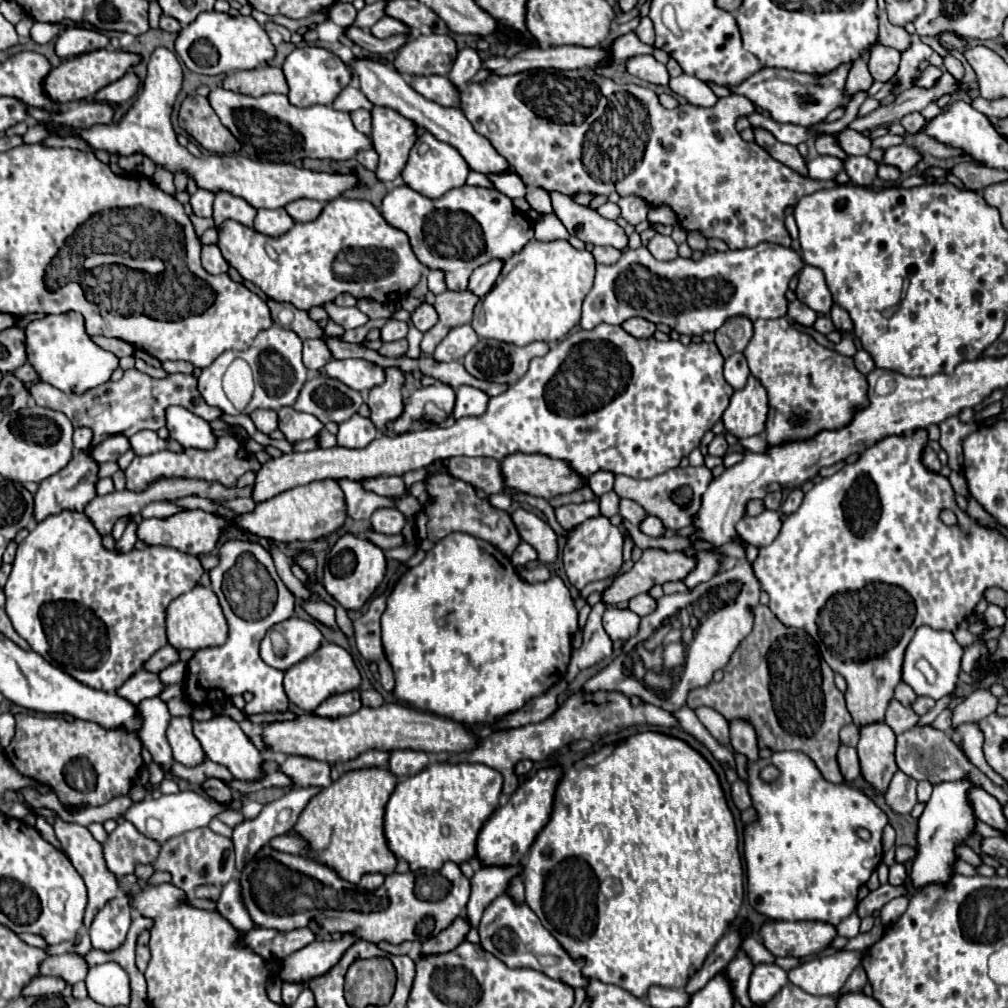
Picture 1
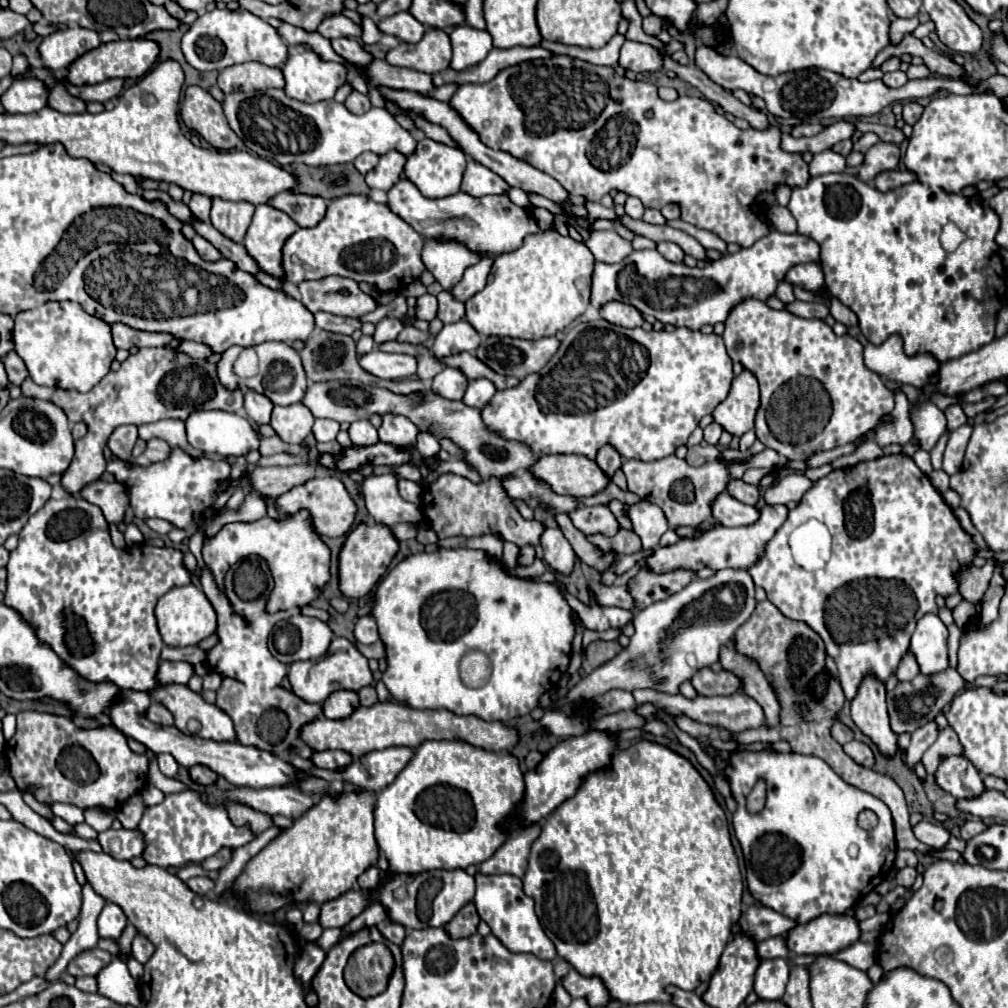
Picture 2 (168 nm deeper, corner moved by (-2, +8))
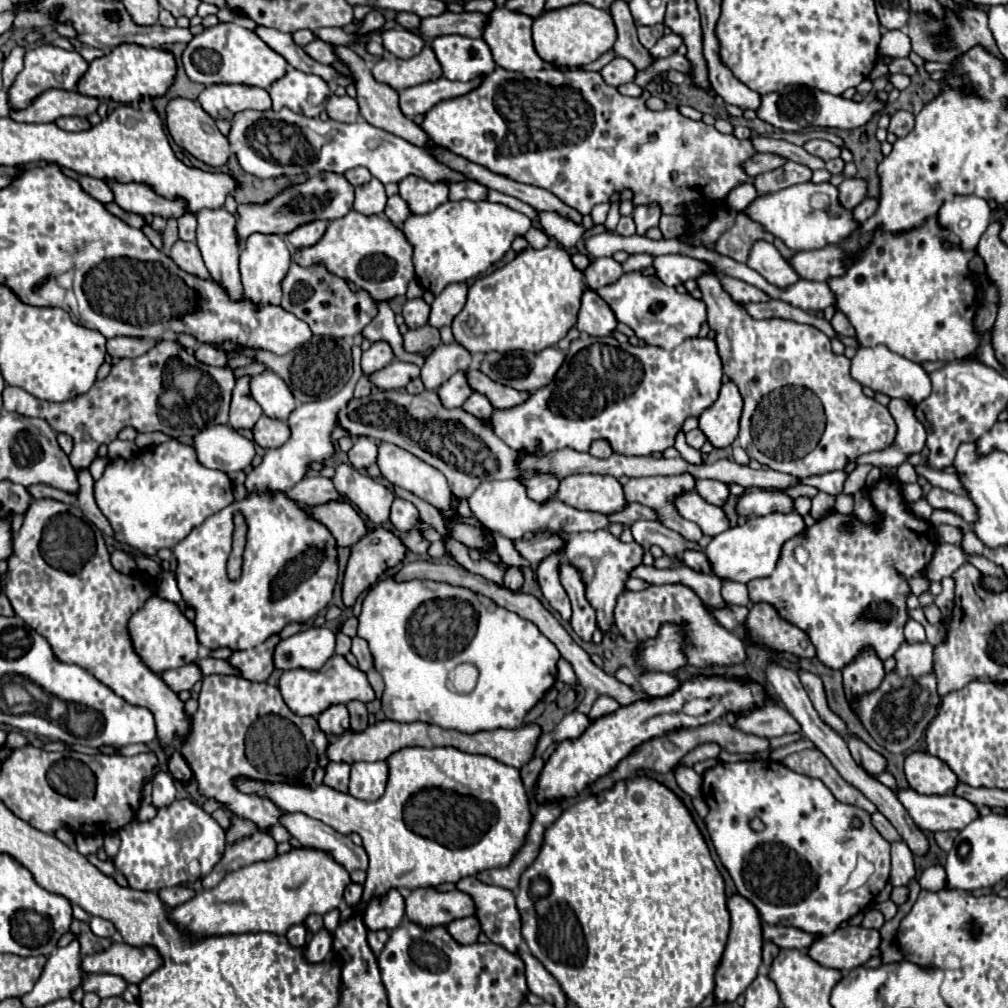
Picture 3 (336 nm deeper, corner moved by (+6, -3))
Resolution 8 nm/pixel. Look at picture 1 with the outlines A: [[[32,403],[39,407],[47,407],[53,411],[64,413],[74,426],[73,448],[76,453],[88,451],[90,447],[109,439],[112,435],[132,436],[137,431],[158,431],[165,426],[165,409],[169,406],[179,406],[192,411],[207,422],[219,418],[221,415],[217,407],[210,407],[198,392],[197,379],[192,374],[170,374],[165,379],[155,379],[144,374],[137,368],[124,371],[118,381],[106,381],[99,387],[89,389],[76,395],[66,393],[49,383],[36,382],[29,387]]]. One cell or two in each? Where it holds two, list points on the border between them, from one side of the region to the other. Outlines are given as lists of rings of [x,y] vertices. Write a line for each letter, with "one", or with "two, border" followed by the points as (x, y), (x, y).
A: two, border (74, 428), (86, 426), (92, 432), (91, 446)

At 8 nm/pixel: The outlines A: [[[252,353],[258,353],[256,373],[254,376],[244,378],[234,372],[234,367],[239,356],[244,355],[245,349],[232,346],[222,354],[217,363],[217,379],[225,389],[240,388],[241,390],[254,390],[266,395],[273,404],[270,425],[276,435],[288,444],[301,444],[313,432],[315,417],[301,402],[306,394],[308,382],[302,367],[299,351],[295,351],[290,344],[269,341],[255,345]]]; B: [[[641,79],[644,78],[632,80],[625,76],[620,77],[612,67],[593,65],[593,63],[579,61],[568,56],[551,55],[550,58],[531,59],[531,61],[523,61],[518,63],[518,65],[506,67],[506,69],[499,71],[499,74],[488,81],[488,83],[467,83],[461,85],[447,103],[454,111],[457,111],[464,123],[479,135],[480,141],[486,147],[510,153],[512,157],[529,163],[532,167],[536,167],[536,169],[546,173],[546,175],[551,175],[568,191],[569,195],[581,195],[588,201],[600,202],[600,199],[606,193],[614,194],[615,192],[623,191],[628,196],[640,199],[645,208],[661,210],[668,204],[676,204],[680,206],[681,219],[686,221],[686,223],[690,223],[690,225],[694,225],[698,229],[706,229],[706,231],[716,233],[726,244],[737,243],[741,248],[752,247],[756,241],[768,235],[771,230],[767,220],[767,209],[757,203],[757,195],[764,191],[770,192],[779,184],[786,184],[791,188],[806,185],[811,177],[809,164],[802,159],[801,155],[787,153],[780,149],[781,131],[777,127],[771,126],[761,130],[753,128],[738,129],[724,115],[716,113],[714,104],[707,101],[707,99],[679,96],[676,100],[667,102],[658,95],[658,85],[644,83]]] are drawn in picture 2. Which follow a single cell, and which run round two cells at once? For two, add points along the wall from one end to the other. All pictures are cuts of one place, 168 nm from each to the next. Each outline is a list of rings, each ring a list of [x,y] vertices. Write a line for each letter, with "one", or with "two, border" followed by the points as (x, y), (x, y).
A: two, border (300, 402), (293, 402), (287, 405), (273, 404)
B: one

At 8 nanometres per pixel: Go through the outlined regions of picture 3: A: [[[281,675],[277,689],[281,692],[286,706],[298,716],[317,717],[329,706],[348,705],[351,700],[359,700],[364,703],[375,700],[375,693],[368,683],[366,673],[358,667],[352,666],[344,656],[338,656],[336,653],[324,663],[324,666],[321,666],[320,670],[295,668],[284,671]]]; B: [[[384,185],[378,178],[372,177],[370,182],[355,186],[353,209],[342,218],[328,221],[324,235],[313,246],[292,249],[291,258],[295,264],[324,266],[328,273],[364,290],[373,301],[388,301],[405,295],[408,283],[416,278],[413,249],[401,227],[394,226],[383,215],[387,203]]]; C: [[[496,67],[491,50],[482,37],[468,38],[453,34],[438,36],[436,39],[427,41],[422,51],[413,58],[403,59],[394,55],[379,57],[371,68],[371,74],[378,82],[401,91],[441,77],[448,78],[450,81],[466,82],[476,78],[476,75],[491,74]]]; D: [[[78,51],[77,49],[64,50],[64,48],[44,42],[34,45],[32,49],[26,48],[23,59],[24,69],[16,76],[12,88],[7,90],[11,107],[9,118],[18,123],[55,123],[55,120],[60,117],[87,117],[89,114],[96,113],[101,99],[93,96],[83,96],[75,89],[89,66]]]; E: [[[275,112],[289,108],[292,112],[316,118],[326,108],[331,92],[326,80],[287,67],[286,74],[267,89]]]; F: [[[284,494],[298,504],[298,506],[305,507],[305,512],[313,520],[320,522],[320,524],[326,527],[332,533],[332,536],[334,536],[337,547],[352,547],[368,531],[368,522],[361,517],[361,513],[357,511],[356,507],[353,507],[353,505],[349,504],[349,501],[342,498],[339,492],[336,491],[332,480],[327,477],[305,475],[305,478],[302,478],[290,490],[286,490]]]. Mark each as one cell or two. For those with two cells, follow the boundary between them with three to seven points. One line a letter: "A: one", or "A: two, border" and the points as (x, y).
A: one
B: two, border (352, 209), (356, 209), (364, 214), (382, 214)
C: two, border (430, 41), (431, 49), (441, 66), (443, 76)
D: two, border (74, 89), (49, 87), (36, 95), (23, 107), (11, 108)
E: one
F: two, border (343, 499), (330, 499), (305, 507)

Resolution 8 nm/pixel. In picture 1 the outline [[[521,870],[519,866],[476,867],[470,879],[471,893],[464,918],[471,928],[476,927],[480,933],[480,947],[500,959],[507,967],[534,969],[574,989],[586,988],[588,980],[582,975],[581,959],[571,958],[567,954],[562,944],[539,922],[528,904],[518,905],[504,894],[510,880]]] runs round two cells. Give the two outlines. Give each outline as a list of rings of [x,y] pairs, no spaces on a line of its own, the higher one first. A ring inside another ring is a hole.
[[[476,867],[470,879],[471,893],[464,918],[470,927],[478,927],[486,907],[499,895],[504,894],[510,880],[521,872],[522,867]]]
[[[499,895],[486,907],[477,930],[480,933],[480,947],[507,967],[534,969],[574,989],[586,988],[588,980],[582,975],[581,959],[571,958],[567,954],[562,944],[539,922],[528,904],[518,905],[508,895]]]

